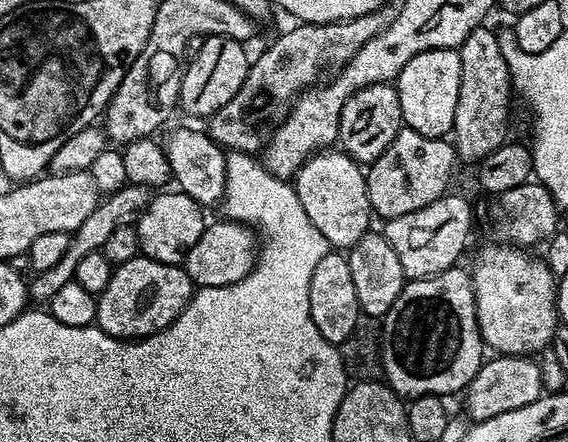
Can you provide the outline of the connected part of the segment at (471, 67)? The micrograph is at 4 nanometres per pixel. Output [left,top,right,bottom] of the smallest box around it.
[452,26,512,161]

